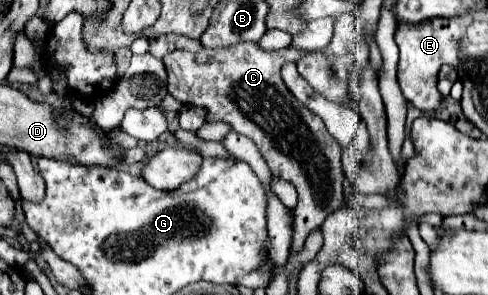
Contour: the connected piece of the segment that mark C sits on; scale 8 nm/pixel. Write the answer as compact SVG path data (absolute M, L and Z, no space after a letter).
M239 42L229 48L219 50L207 50L193 54L187 50L175 50L169 52L163 62L167 66L169 74L169 94L182 104L191 104L197 108L203 108L207 112L207 122L225 122L231 126L233 132L243 134L251 138L265 158L267 166L271 168L273 176L279 176L287 182L291 182L297 188L299 204L295 208L295 236L293 236L293 252L299 252L307 234L317 230L325 218L339 210L345 200L345 172L341 168L341 148L335 142L335 138L327 132L323 120L313 114L309 108L305 108L283 84L281 80L281 68L287 62L297 62L301 54L307 54L299 48L283 48L277 52L265 52L257 48L253 42Z

